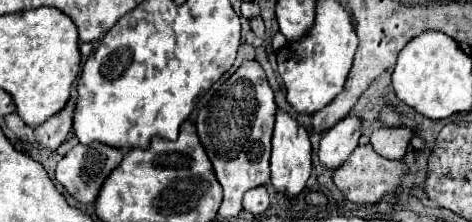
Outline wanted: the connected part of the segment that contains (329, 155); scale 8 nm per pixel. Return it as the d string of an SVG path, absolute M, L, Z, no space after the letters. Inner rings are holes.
M347 116L337 122L331 130L327 130L319 144L319 162L325 170L333 172L339 168L357 148L357 140L361 136L361 120L355 116Z

